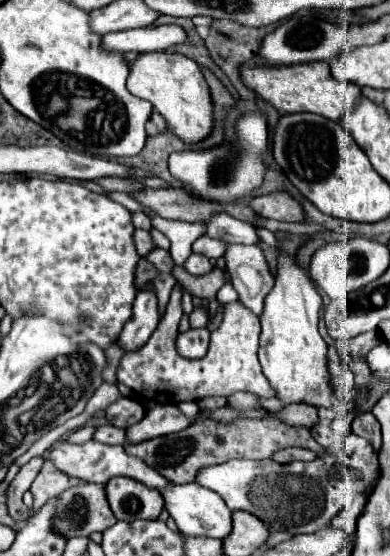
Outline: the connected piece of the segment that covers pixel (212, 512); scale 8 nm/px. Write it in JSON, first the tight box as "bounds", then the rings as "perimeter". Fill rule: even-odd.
{"bounds":[164,483,232,539],"perimeter":[[[184,483],[184,485],[172,485],[164,491],[164,501],[168,513],[174,517],[178,531],[184,535],[202,535],[202,537],[214,537],[214,539],[226,539],[232,531],[232,511],[222,503],[222,497],[218,497],[214,491],[198,485],[198,483]]]}

